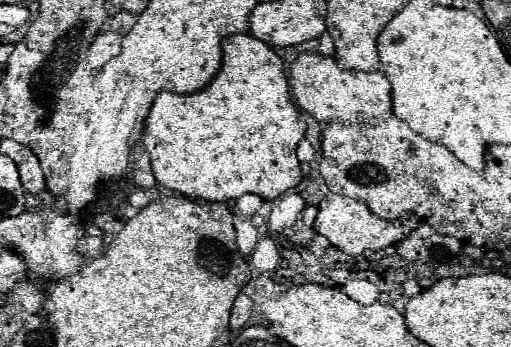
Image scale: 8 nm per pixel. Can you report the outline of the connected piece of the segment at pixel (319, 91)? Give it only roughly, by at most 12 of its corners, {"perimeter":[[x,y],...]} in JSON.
{"perimeter":[[301,53],[289,69],[299,105],[319,121],[371,123],[391,109],[379,69]]}

